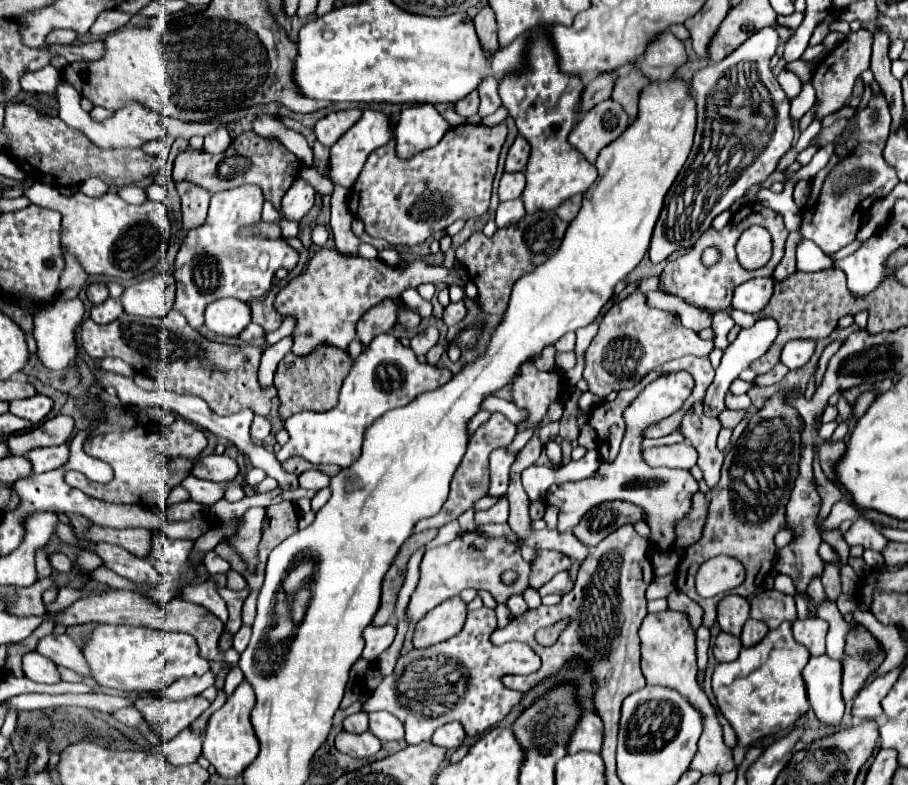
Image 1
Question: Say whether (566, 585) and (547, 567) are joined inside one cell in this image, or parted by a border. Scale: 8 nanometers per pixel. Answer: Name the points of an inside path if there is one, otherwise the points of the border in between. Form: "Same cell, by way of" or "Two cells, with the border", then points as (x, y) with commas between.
Two cells, with the border (538, 591), (546, 582), (552, 580), (556, 574), (569, 570)

